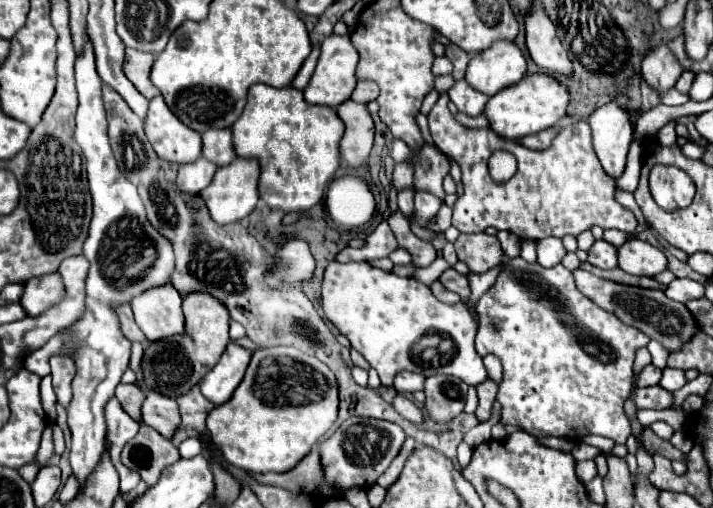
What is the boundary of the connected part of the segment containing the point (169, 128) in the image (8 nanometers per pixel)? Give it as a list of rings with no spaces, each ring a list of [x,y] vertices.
[[[155,97],[149,103],[145,117],[145,135],[155,153],[169,163],[193,163],[201,157],[201,135],[187,129],[165,105],[163,97]]]

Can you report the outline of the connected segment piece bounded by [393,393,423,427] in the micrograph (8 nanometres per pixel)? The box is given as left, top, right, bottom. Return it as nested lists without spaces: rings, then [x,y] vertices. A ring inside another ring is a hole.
[[[401,393],[395,395],[393,407],[395,407],[395,411],[397,411],[401,417],[405,417],[407,421],[411,421],[413,425],[419,425],[419,427],[423,425],[423,411],[421,411],[411,399],[403,397]]]

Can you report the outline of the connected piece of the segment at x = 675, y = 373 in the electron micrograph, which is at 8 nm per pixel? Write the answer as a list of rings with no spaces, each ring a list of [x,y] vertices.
[[[665,367],[663,377],[661,377],[661,381],[659,381],[659,385],[665,387],[667,391],[677,391],[677,389],[681,389],[685,383],[687,383],[685,371],[683,371],[683,369],[669,369],[669,367]]]

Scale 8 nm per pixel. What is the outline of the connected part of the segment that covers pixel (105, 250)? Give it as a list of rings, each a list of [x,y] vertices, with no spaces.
[[[87,45],[83,55],[75,61],[75,79],[79,93],[75,141],[87,159],[87,177],[93,197],[93,221],[89,225],[89,237],[83,245],[83,255],[91,263],[87,273],[87,313],[71,327],[73,335],[69,335],[71,339],[67,341],[67,347],[75,349],[73,357],[77,365],[77,373],[72,381],[73,398],[67,407],[71,429],[69,459],[73,475],[83,485],[85,477],[99,463],[99,457],[105,449],[105,405],[113,397],[113,391],[119,385],[131,355],[131,341],[123,337],[111,307],[131,301],[131,297],[139,295],[143,289],[169,283],[175,257],[171,243],[147,221],[135,185],[123,177],[111,153],[101,95],[103,83],[95,71],[91,45]]]

